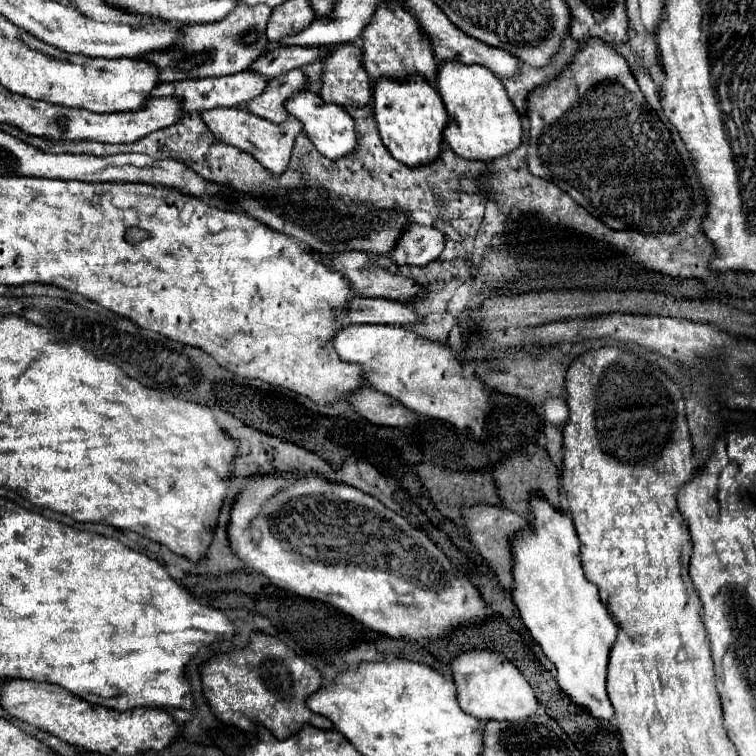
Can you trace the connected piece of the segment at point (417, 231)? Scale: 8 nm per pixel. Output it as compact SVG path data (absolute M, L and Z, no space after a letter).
M408 223L388 257L396 265L426 265L444 249L444 235L436 227Z

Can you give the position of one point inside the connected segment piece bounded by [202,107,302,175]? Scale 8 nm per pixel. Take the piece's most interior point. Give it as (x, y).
(271, 144)

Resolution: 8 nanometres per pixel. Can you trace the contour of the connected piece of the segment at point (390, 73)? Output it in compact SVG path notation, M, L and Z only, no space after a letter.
M386 3L380 5L374 13L374 19L362 33L362 51L364 51L364 67L368 75L376 79L396 79L406 81L410 75L420 75L428 83L436 83L438 79L438 61L434 59L434 49L430 39L420 29L418 19L406 9L402 9L398 3Z

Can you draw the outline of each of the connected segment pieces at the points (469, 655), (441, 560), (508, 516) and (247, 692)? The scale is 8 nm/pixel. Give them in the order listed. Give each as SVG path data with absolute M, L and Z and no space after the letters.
M488 649L462 651L450 661L450 669L452 669L452 681L456 685L458 705L468 715L474 715L482 721L486 719L524 721L530 715L536 715L538 701L534 697L532 687L528 685L524 675L500 653Z
M266 473L266 475L250 477L248 479L248 485L238 493L236 501L232 503L230 521L228 521L228 527L226 527L226 535L228 535L228 549L230 549L230 553L234 557L238 557L240 561L244 561L244 565L246 565L248 571L264 575L278 589L292 591L294 595L300 595L300 597L322 601L322 603L326 603L326 605L342 611L344 615L352 617L354 621L362 623L364 627L368 627L372 631L378 631L378 633L384 633L388 637L408 637L408 639L440 637L440 635L448 633L456 625L484 621L486 615L488 615L486 603L482 601L482 597L476 591L476 587L468 581L468 577L462 571L458 571L456 567L452 567L452 563L446 559L446 555L442 551L436 549L434 543L428 543L428 537L420 529L416 529L414 525L408 523L408 533L406 533L406 519L402 515L390 511L376 497L366 495L364 491L360 491L356 487L350 487L346 483L332 483L332 481L328 481L320 473L306 473L306 475L296 475L296 473L284 473L284 475Z
M474 505L474 507L466 507L462 521L468 529L470 541L474 545L474 549L482 555L482 559L488 561L488 565L492 567L498 583L502 587L512 587L512 555L510 555L510 545L508 545L508 537L518 531L520 527L526 525L526 519L520 517L518 513L512 513L508 509L504 509L502 505Z
M254 631L248 639L248 643L240 649L232 649L224 655L212 657L206 663L200 665L200 677L202 677L202 687L204 687L204 697L210 705L210 709L214 711L214 715L220 721L226 721L242 731L254 731L254 723L264 725L272 735L276 735L278 739L286 739L292 733L298 733L302 725L310 723L314 727L320 729L332 729L332 723L316 713L312 713L306 707L306 697L312 695L314 691L318 691L318 687L322 685L322 677L320 673L306 663L304 659L300 659L294 651L290 651L280 639L262 633L262 631Z

